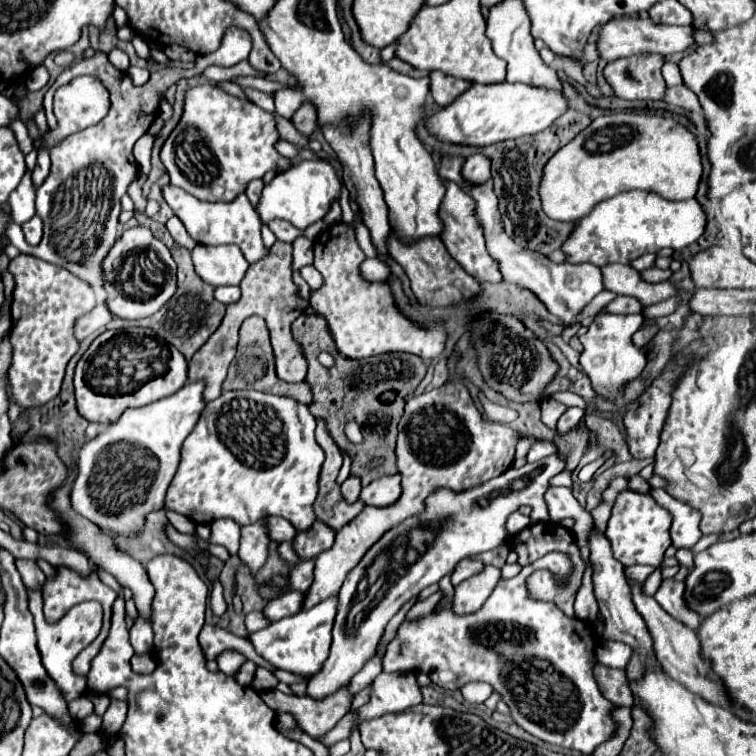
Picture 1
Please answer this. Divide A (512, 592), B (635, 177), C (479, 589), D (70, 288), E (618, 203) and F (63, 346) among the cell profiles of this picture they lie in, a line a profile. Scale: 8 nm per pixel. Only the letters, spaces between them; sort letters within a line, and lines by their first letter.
A
B
C
D F
E

